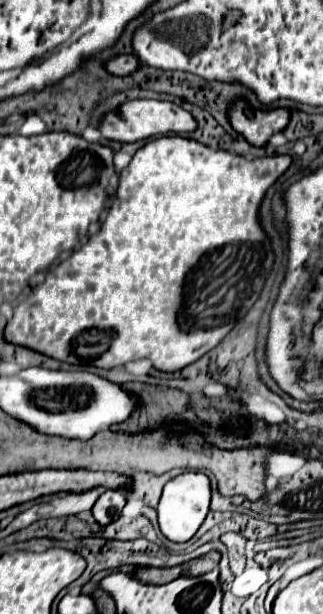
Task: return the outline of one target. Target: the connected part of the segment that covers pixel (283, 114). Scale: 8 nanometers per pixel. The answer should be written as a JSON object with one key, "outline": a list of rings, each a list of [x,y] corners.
{"outline":[[[235,102],[233,110],[229,110],[231,126],[247,138],[253,146],[261,148],[269,142],[275,132],[283,132],[291,120],[289,110],[249,110],[243,102]]]}

